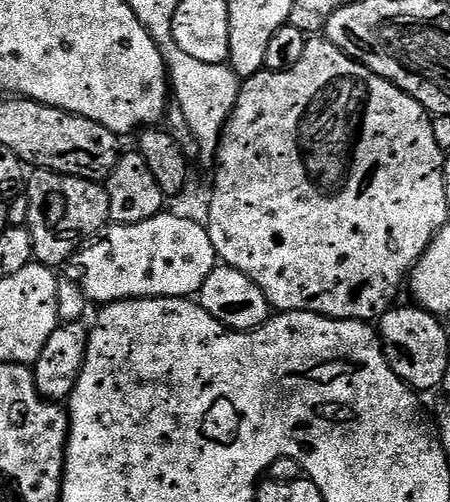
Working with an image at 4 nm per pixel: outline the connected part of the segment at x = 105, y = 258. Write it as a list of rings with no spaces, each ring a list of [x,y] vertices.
[[[163,211],[143,223],[130,225],[110,224],[92,243],[86,244],[76,254],[76,280],[90,302],[98,306],[110,305],[113,301],[131,301],[139,297],[187,297],[200,294],[207,275],[216,269],[219,258],[211,243],[211,235],[204,224],[180,217],[177,213]]]

